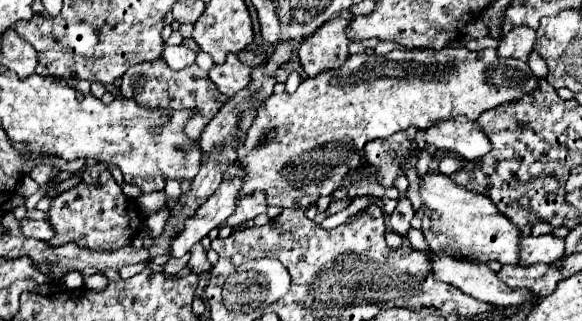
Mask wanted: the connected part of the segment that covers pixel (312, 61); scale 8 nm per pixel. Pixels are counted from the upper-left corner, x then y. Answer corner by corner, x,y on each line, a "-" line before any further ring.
332,18
328,24
318,28
306,42
300,46
298,56
304,72
314,78
326,68
338,68
350,56
348,52
348,20

